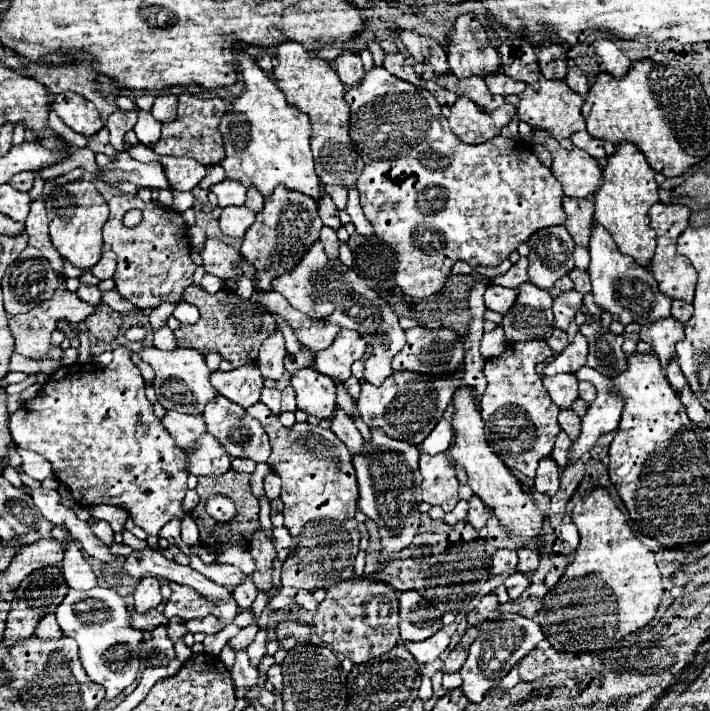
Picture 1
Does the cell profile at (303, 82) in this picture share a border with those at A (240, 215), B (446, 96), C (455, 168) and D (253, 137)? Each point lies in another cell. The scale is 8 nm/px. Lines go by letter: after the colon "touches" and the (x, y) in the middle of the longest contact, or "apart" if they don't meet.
A: apart
B: apart
C: touches (348, 123)
D: touches (308, 119)

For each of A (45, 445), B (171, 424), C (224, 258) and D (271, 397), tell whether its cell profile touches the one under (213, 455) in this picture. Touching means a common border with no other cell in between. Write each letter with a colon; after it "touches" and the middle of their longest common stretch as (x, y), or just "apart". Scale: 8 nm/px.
A: touches (184, 462)
B: touches (194, 441)
C: apart
D: apart

